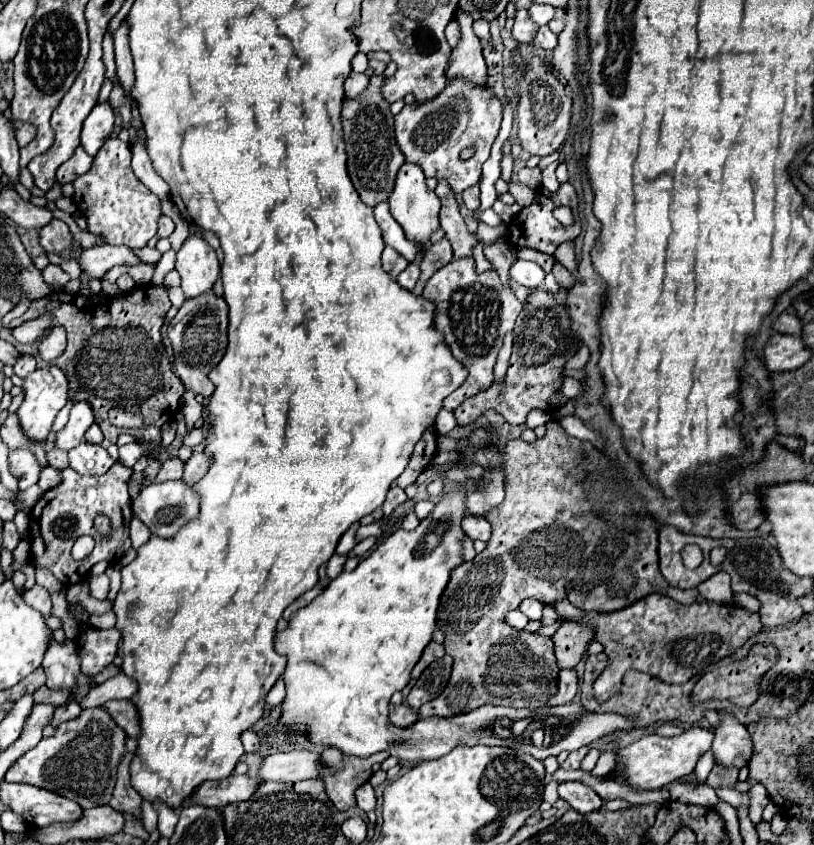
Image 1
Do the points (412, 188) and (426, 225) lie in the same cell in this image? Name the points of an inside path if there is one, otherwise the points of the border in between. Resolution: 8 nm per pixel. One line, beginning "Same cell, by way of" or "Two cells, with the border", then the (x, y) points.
Same cell, by way of (420, 206)

